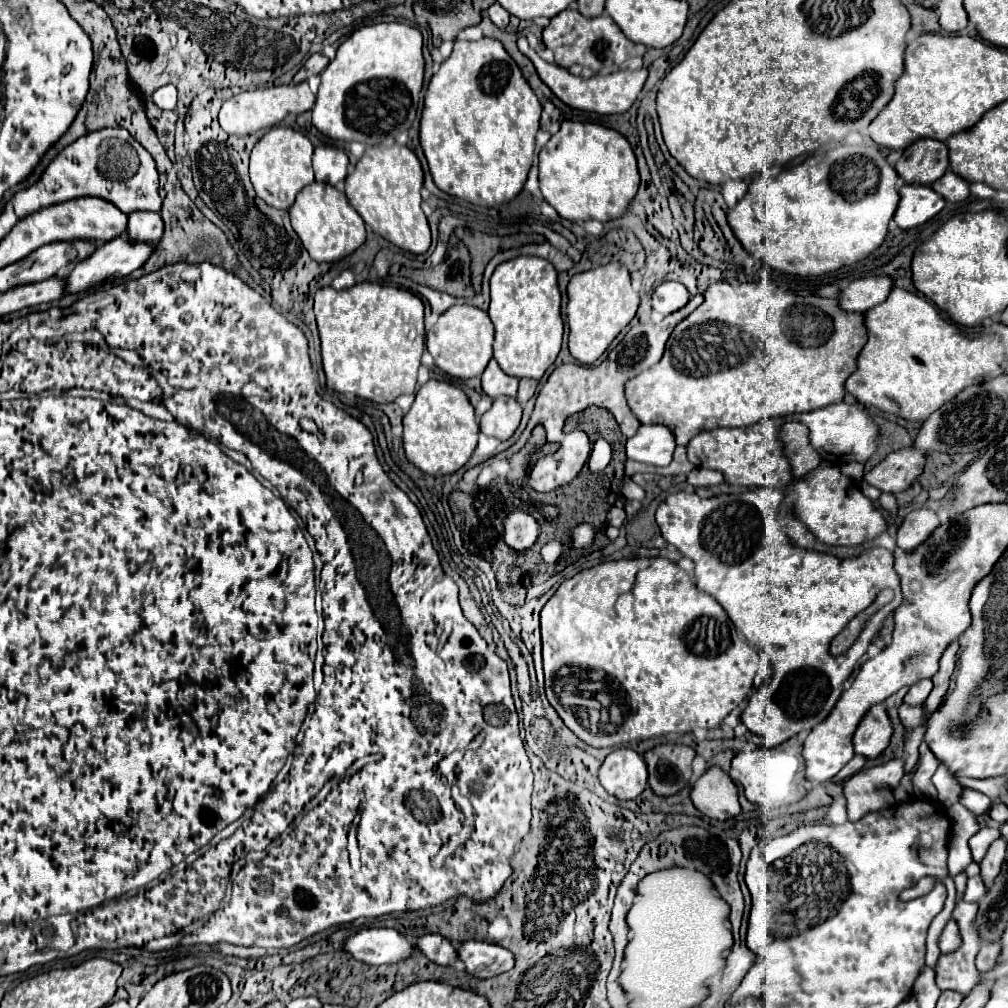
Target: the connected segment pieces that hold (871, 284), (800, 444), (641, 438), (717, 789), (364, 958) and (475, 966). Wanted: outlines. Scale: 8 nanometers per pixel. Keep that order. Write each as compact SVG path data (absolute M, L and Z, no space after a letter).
M870 276L854 280L840 292L840 306L848 312L868 312L888 298L892 286L894 282L890 276Z
M788 422L780 430L780 440L784 442L786 456L792 464L792 476L802 478L810 470L814 470L820 464L818 452L808 442L808 428L800 422Z
M640 424L636 436L626 442L626 454L630 460L652 466L668 466L674 448L674 432L666 428L666 424Z
M708 768L694 782L690 796L694 806L712 820L728 820L742 810L738 804L738 784L720 768Z
M362 928L346 940L344 948L356 960L374 966L394 964L416 952L414 944L394 928Z
M468 940L458 950L458 956L466 964L466 972L476 978L492 978L514 966L514 954L504 946L490 942Z

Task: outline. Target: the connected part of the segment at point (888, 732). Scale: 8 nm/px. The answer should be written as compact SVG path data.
M876 704L862 718L862 722L854 732L854 752L872 760L886 750L890 736L892 736L892 724L888 720L886 708L882 704Z

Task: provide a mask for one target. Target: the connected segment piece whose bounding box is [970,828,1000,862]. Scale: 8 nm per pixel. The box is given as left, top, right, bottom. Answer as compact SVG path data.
M982 828L980 832L976 832L970 838L970 850L974 856L974 862L980 862L980 858L984 856L984 852L990 848L990 844L1000 836L998 828Z

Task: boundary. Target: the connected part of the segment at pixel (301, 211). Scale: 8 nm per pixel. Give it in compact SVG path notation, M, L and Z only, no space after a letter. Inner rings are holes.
M314 182L314 184L302 188L300 194L296 196L296 202L292 204L292 208L288 212L290 212L290 220L292 220L294 232L302 240L304 248L308 250L308 254L318 262L342 260L348 254L352 254L366 238L364 220L348 204L344 192L336 190L330 184Z

